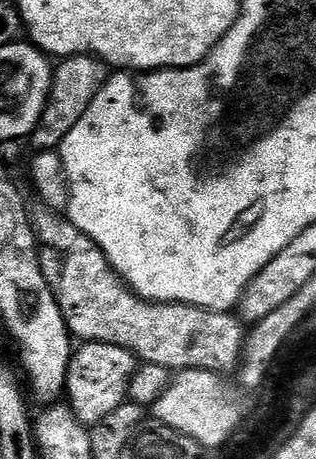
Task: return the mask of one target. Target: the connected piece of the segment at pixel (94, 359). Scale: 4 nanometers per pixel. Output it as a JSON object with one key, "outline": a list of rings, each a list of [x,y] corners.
{"outline":[[[81,342],[73,351],[73,359],[69,362],[69,371],[65,377],[68,409],[84,426],[92,428],[99,424],[99,420],[115,412],[115,408],[119,408],[128,399],[131,376],[138,365],[137,357],[127,352],[127,348],[119,348],[119,344]]]}

